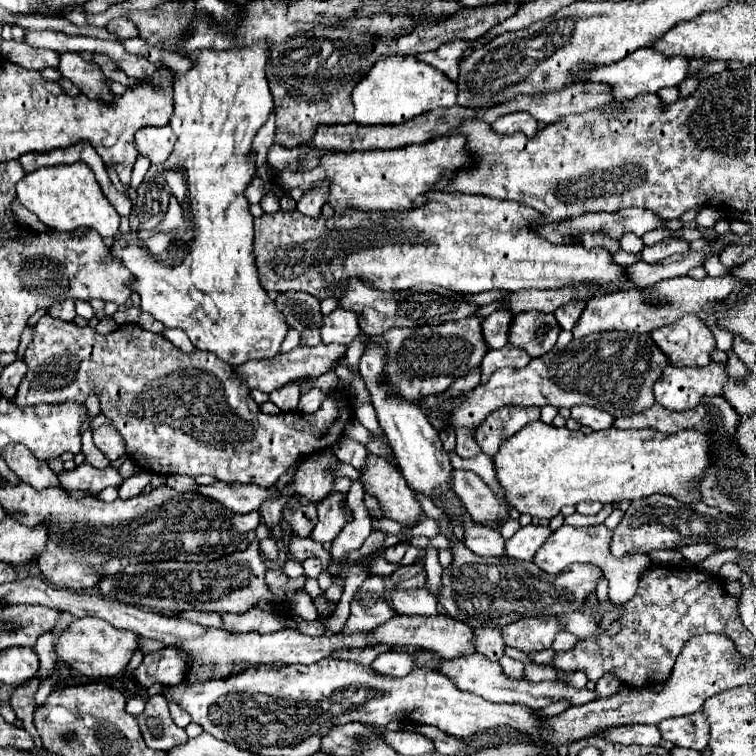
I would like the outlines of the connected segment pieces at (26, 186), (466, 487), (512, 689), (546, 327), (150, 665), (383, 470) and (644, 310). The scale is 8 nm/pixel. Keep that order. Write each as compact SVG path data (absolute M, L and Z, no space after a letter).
M85 162L45 166L27 174L17 182L17 198L45 226L59 232L73 232L75 228L89 226L101 236L115 236L119 230L119 214L103 196L91 168Z
M453 470L453 490L463 500L475 522L495 524L499 530L509 518L507 506L499 502L493 490L477 474L467 470Z
M415 650L413 652L413 660L415 660L415 668L429 668L429 670L437 670L441 674L445 674L459 690L467 690L473 694L479 694L481 698L489 700L489 702L503 702L503 704L521 704L527 706L531 710L541 710L551 702L569 702L569 704L587 704L595 698L599 698L595 688L575 688L571 684L567 684L565 680L557 678L557 680L543 680L543 682L531 682L525 676L521 678L511 678L503 672L499 662L489 660L487 656L475 652L469 656L459 656L459 658L451 658L451 660L443 660L437 654L433 654L431 650Z
M521 312L515 314L509 324L507 344L515 348L527 350L531 358L547 354L561 332L553 314L537 314L537 312Z
M163 648L151 654L145 654L139 668L133 672L133 680L149 688L155 682L161 684L181 684L187 674L187 656L175 648Z
M369 454L373 462L363 470L365 492L373 494L381 502L381 510L387 518L399 524L417 524L423 518L423 508L415 500L413 490L407 486L401 472L395 470L385 458Z
M727 274L723 278L707 276L703 280L693 280L689 276L681 276L681 278L657 282L649 288L633 288L633 290L623 290L617 294L611 292L609 296L595 296L593 300L587 302L577 326L573 328L573 338L585 338L585 336L607 332L607 330L651 332L659 326L673 324L683 314L699 312L707 302L723 300L723 298L727 298L729 292L739 292L745 286L747 286L745 282L737 282L731 274Z

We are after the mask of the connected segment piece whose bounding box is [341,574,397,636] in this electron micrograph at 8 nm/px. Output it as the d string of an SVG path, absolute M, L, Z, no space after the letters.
M371 574L355 592L351 600L351 614L341 634L351 636L355 632L373 630L393 618L393 614L397 612L387 604L387 578Z

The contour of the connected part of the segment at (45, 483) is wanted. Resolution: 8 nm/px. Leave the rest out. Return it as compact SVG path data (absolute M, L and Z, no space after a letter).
M9 446L9 450L5 450L3 454L3 460L25 484L33 486L35 490L45 490L51 486L61 488L57 474L53 474L49 466L45 466L45 462L37 462L37 458L33 458L33 454L25 450L25 446Z

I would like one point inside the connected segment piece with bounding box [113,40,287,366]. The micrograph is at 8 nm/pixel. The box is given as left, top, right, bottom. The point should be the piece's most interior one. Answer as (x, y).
(195, 271)

